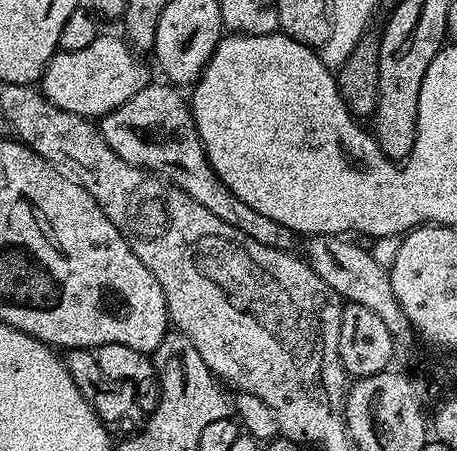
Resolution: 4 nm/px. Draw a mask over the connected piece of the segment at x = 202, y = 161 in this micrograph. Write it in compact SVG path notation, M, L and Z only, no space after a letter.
M164 81L156 82L144 86L135 92L135 96L131 96L131 100L100 119L99 129L107 145L123 160L127 160L127 164L139 166L178 186L187 192L187 196L203 204L207 212L215 212L219 220L231 224L231 228L239 228L239 232L251 236L251 240L259 240L259 244L267 244L267 248L292 251L295 235L291 228L279 224L279 220L271 220L271 216L263 216L263 212L255 212L255 208L243 204L243 200L239 200L239 196L235 196L235 192L231 192L223 180L219 180L199 140L186 95L184 98L180 89Z

